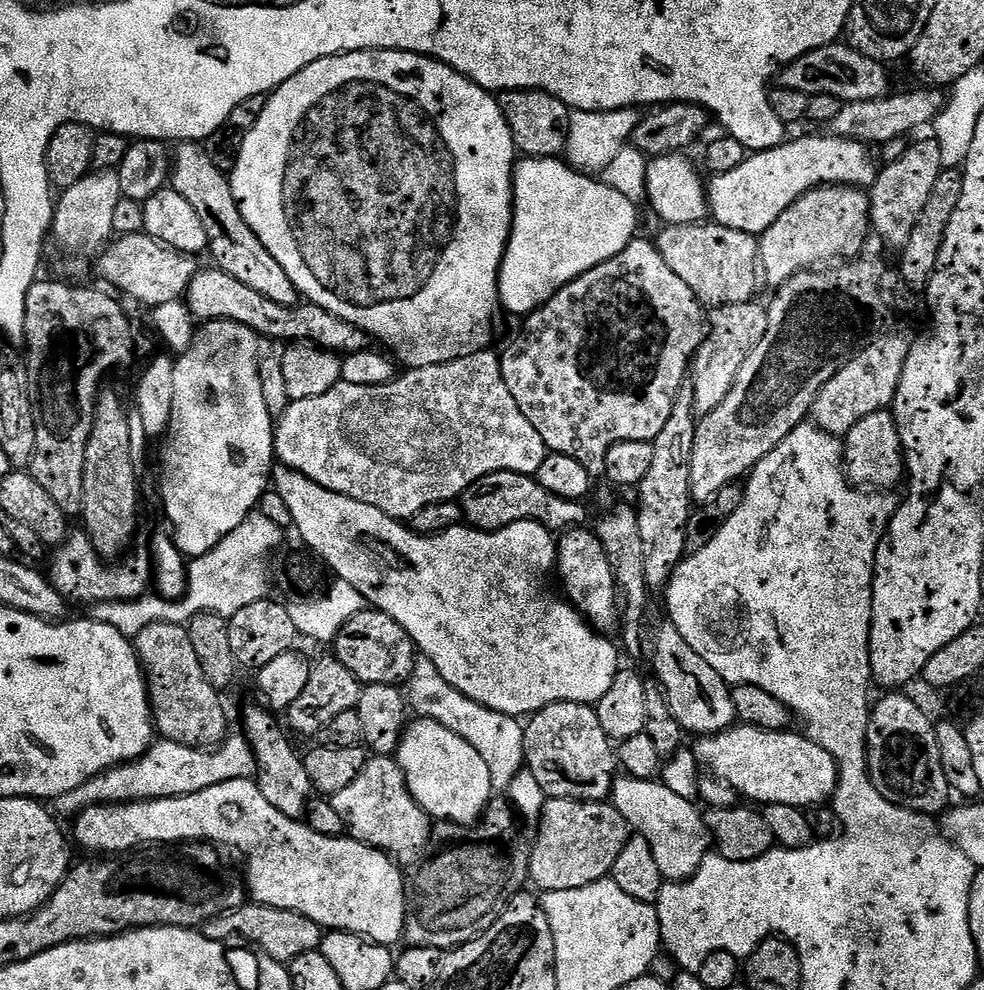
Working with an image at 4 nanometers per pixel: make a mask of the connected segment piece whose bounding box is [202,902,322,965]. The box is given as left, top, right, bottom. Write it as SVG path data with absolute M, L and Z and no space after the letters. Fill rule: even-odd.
M255 902L245 903L243 908L236 908L224 916L216 916L208 920L202 926L202 931L206 938L221 942L249 940L250 943L257 944L257 949L270 954L270 958L274 958L282 965L287 965L302 954L317 951L322 939L322 929L318 922L297 912L278 910L268 904Z

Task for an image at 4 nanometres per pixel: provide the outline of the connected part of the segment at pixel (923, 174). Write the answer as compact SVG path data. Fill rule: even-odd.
M935 138L910 145L897 160L890 161L885 168L883 165L870 189L870 224L875 235L877 232L884 240L903 241L914 218L919 218L922 210L926 210L934 182L938 182L943 171L945 166Z

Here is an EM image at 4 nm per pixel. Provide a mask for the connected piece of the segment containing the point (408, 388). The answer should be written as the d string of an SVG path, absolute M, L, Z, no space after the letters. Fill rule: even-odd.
M485 350L461 360L452 360L449 364L414 368L405 373L401 380L393 379L382 386L354 386L341 382L335 384L326 394L322 394L318 398L291 401L288 409L278 418L278 423L274 428L275 459L283 467L292 468L295 472L301 472L306 478L318 482L318 486L343 496L349 496L358 502L366 502L401 522L416 516L418 510L422 510L426 506L443 500L456 500L464 495L469 486L478 482L483 476L489 476L495 472L517 472L523 476L535 476L546 455L542 434L538 434L538 430L534 430L534 426L530 426L526 414L522 414L522 410L518 410L518 402L514 402L514 394L510 394L510 390L502 378L500 356L497 353Z

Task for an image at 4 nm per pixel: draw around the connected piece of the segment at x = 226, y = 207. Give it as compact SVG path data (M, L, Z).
M180 142L175 145L172 156L173 169L170 173L171 191L182 194L190 206L202 218L202 226L206 226L208 248L214 259L215 267L238 278L250 290L258 290L258 294L270 298L270 302L278 302L278 306L295 308L301 303L299 290L290 282L290 274L278 266L278 258L262 246L258 234L246 226L246 218L242 218L242 210L234 198L232 181L214 162L210 162L207 147L196 142Z

